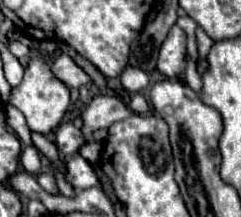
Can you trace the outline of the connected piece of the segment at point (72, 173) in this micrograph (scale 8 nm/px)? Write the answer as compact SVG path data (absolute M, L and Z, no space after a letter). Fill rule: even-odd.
M75 154L69 162L67 162L67 180L73 188L77 190L85 190L85 188L93 188L99 184L95 170L91 168L91 164L81 156Z

